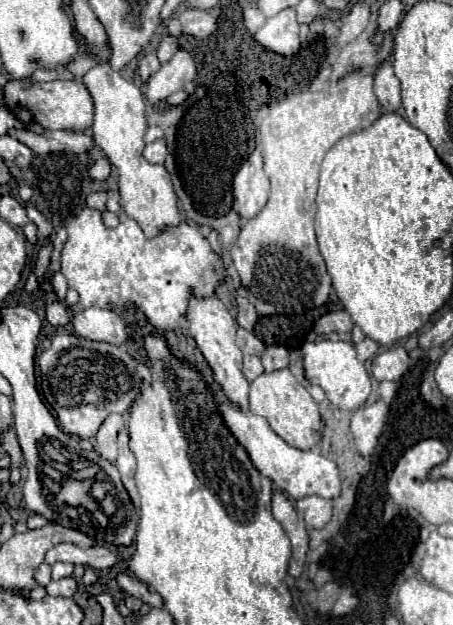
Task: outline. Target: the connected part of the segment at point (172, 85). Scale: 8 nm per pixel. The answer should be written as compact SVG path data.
M178 44L178 52L168 64L160 62L160 70L148 80L144 88L144 96L156 104L166 100L170 94L184 90L185 86L196 78L196 64L194 58Z

